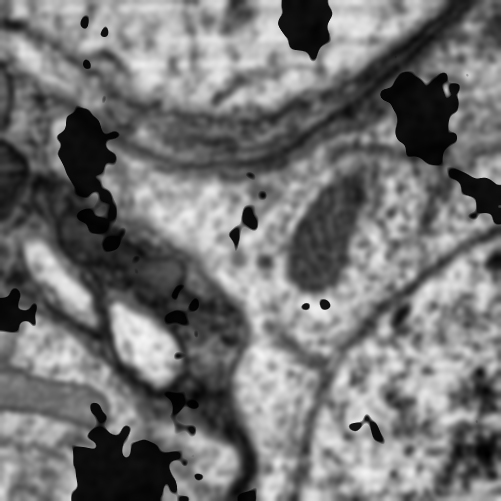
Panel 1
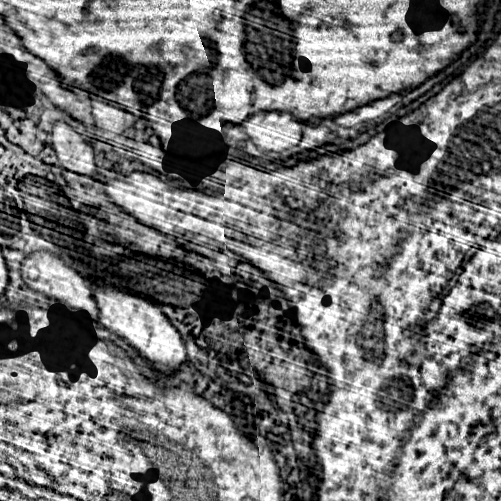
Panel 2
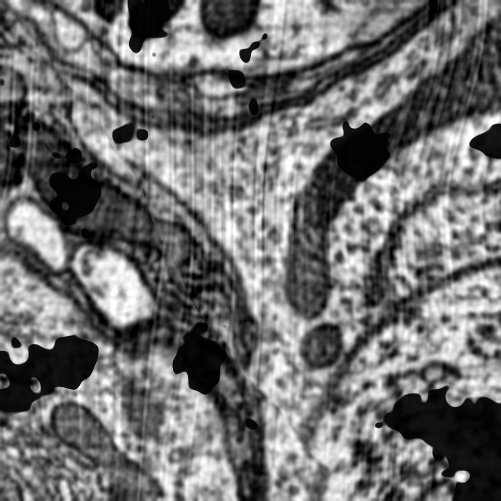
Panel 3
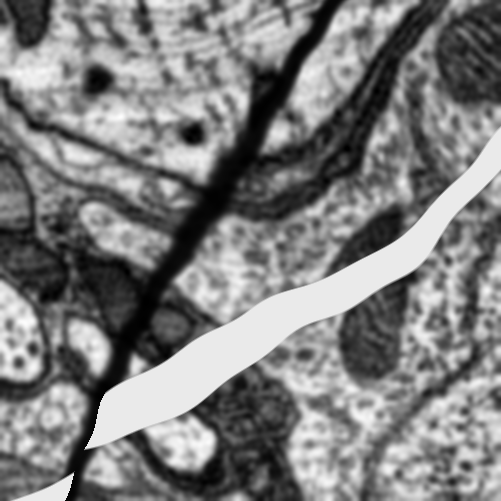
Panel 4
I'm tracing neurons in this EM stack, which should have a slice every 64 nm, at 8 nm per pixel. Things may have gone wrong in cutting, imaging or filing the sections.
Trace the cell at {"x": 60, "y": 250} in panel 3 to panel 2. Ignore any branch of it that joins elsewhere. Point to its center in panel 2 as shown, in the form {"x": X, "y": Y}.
{"x": 43, "y": 272}

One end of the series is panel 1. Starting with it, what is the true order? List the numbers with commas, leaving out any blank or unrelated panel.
1, 4, 3, 2

